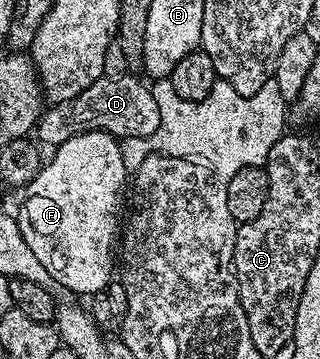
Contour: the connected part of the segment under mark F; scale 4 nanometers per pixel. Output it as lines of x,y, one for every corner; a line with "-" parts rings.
87,131
81,135
70,137
70,141
66,141
61,147
55,148
51,152
52,160
45,162
41,166
38,177
34,177
34,181
30,181
27,185
26,191
28,195
24,199
24,204
18,210
18,222
20,225
20,232
26,241
26,245
30,245
31,251
34,252
34,257
38,257
38,261
42,261
42,265
46,268
46,273
50,273
53,284
65,287
68,291
73,291
76,295
84,295
83,297
91,297
94,293
105,290
109,285
108,282
113,282
114,267
112,271
112,246
117,246
118,232
122,227
122,215
120,219
120,206
125,206
126,195
124,199
124,186
129,186
130,173
126,169
126,165
122,161
122,149
120,148
120,139
114,135
107,135
104,131

